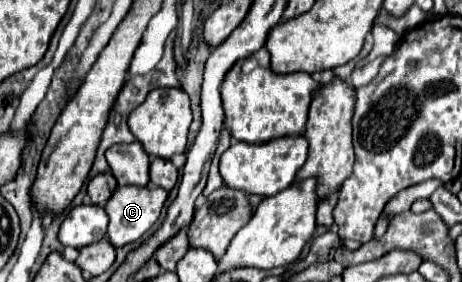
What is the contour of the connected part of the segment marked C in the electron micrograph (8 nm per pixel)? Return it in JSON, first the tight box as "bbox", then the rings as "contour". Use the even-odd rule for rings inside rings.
{"bbox":[105,186,167,248],"contour":[[[123,186],[117,188],[115,194],[105,204],[105,210],[109,214],[109,232],[107,238],[115,248],[121,248],[125,244],[137,242],[159,218],[161,208],[167,200],[167,192],[163,188],[141,188],[141,186]]]}

